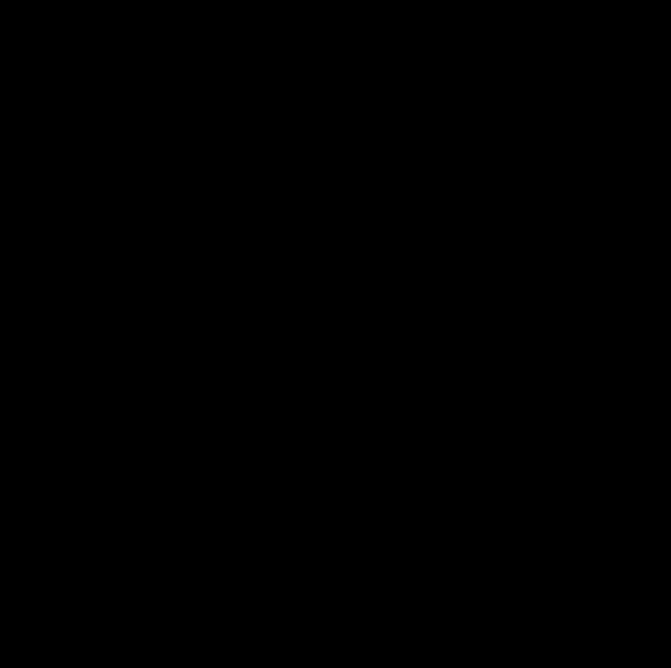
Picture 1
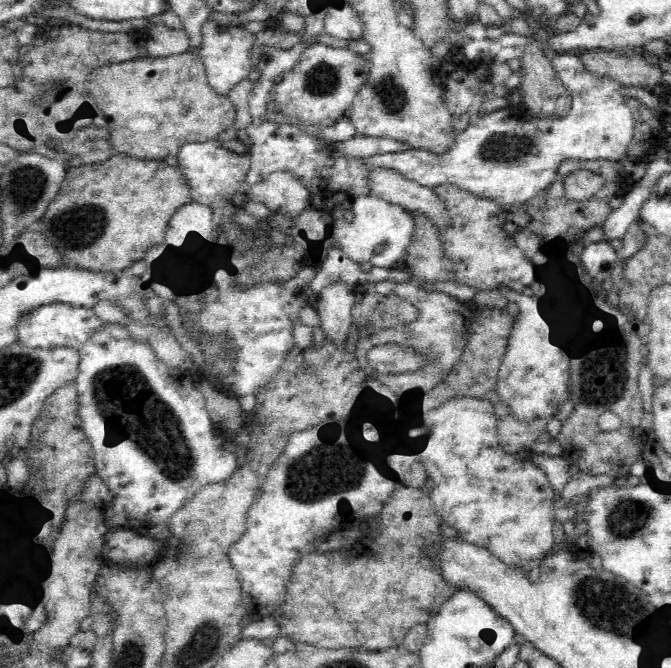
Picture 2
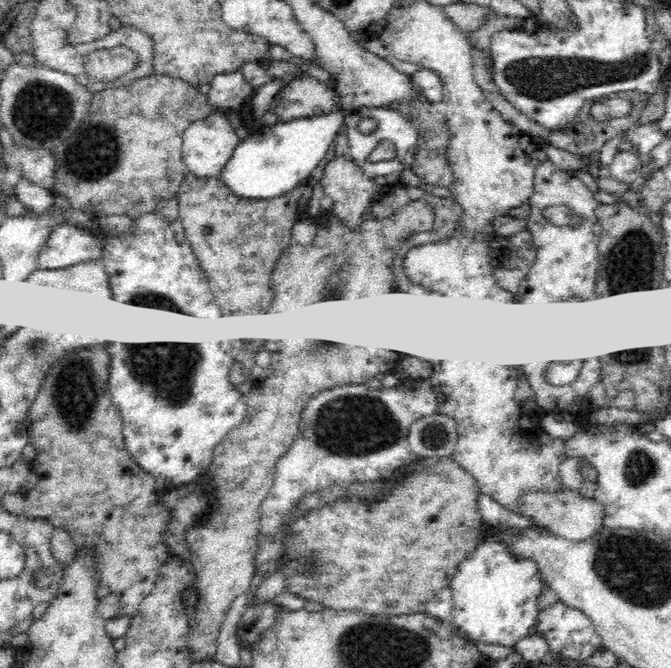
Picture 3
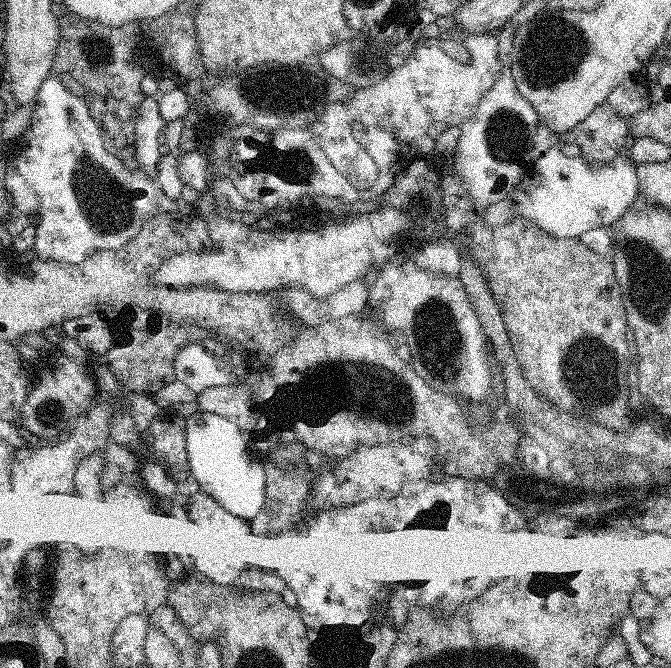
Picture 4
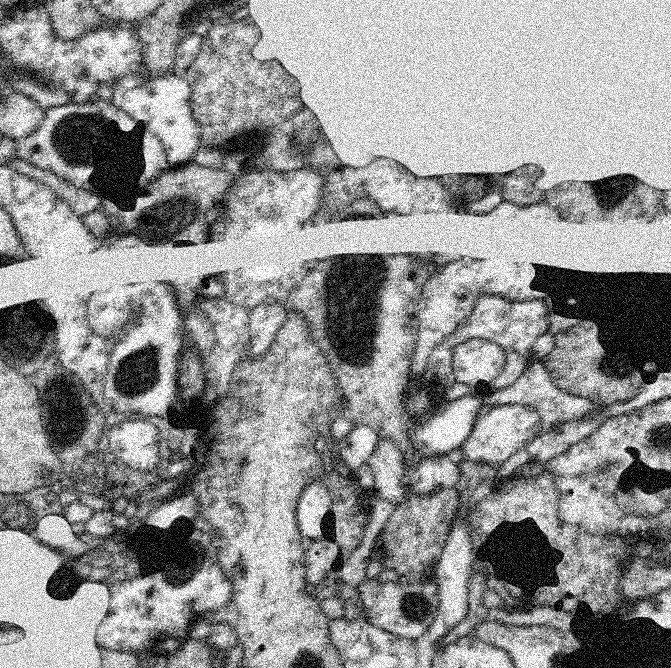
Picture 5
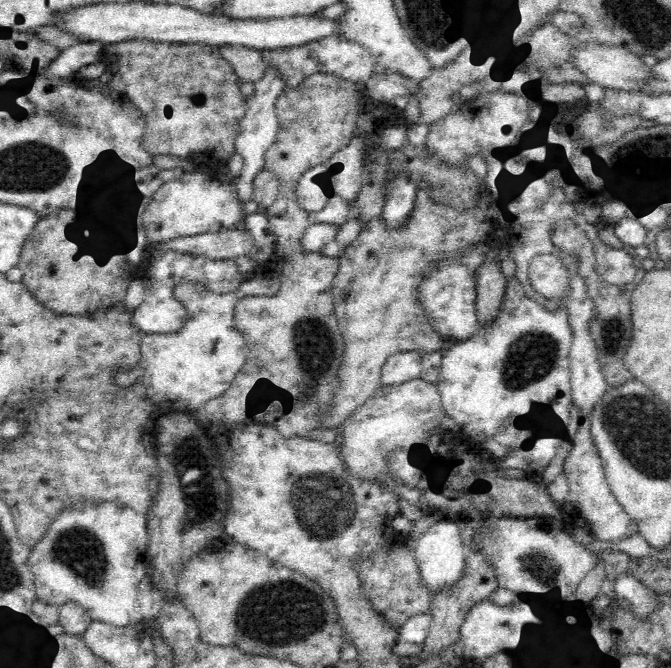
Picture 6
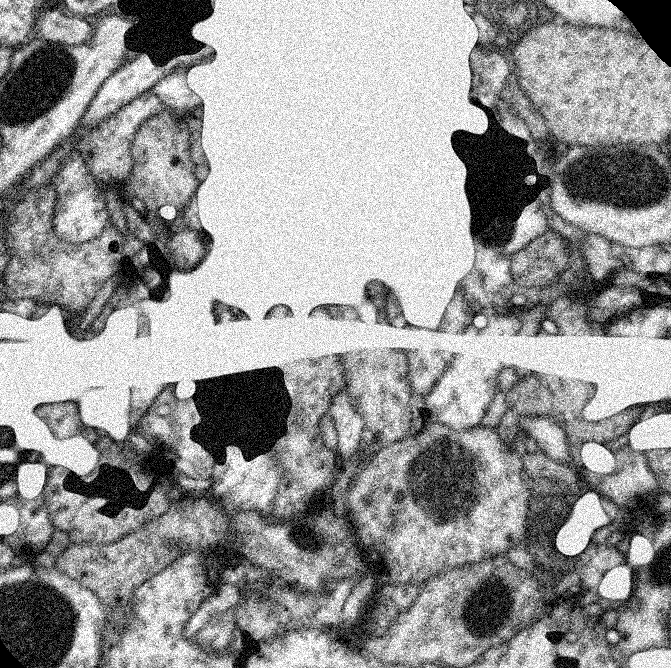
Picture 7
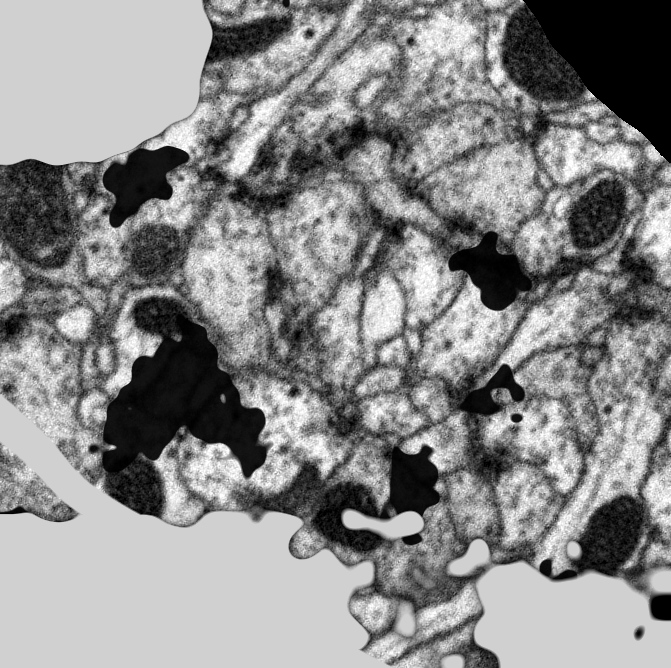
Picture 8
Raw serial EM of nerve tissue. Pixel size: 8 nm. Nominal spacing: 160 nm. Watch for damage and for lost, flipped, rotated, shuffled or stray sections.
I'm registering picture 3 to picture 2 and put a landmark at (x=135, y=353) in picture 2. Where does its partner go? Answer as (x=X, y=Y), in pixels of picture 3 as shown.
(x=156, y=281)

